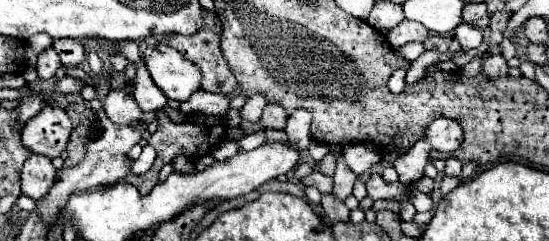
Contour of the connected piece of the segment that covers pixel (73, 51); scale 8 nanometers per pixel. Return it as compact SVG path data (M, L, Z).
M63 38L63 40L55 40L53 42L53 48L59 54L61 64L65 68L77 66L77 64L81 64L81 62L87 60L87 52L85 52L83 42L71 42L69 38Z

